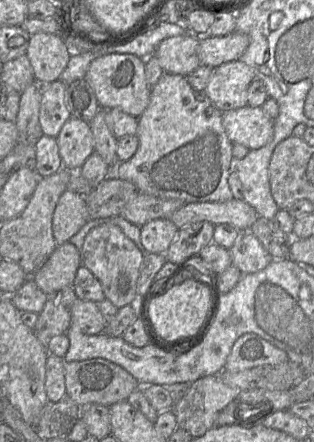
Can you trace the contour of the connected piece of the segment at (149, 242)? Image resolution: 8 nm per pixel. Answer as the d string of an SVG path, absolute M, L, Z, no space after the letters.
M167 218L154 219L140 227L140 241L148 253L165 254L178 228Z

